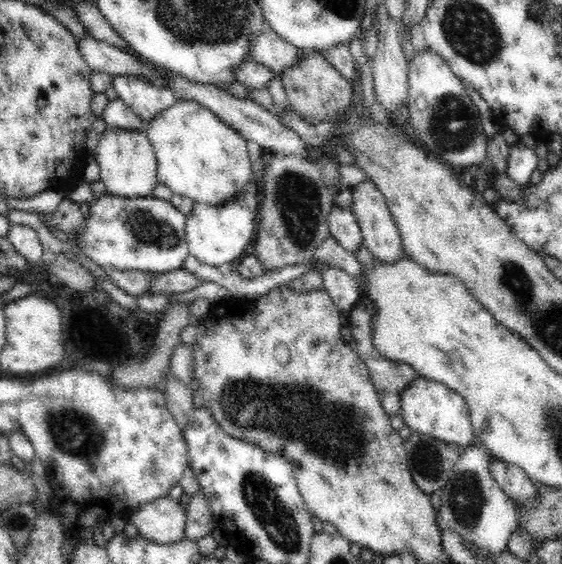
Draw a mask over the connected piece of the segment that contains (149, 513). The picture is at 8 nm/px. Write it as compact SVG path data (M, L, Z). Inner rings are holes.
M169 496L134 509L127 517L141 537L150 542L165 545L185 538L186 511Z

